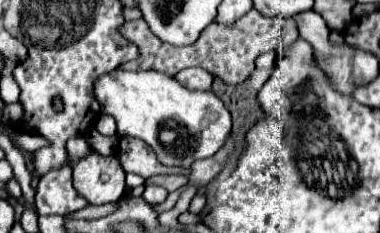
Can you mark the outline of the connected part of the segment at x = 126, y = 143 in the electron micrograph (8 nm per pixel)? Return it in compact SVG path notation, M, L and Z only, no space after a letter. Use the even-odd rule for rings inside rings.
M119 138L115 146L115 156L119 158L125 172L139 174L145 180L157 174L189 174L189 170L183 170L183 168L163 166L157 160L151 146L147 146L143 140L137 140L137 138Z

